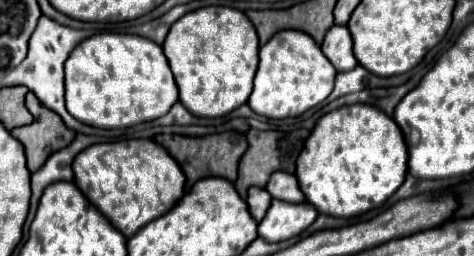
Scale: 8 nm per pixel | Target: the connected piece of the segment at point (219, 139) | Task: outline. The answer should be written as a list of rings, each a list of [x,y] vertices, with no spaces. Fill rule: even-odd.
[[[222,132],[222,134],[208,134],[208,136],[200,136],[200,138],[192,138],[192,136],[180,136],[180,134],[170,134],[162,138],[162,144],[166,146],[166,150],[178,160],[178,164],[182,166],[184,174],[186,174],[186,190],[192,188],[192,184],[200,178],[208,178],[208,176],[220,176],[220,178],[228,178],[230,182],[236,180],[238,176],[238,162],[242,158],[242,154],[248,148],[246,136],[240,132]]]

